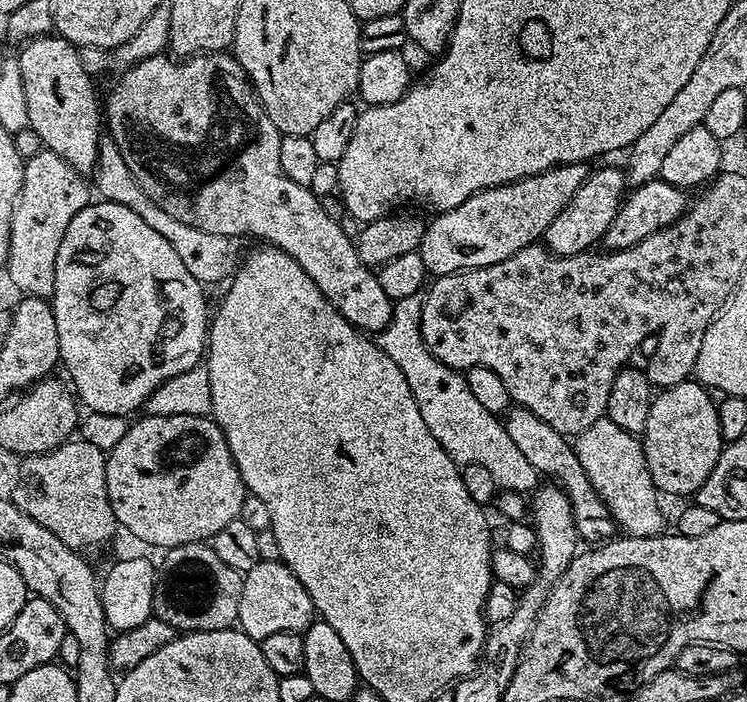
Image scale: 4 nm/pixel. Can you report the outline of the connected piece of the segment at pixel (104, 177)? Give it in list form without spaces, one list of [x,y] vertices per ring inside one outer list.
[[[110,138],[101,139],[94,169],[95,176],[94,188],[96,192],[100,191],[99,199],[109,200],[118,206],[126,206],[126,210],[134,210],[134,214],[138,214],[138,218],[142,218],[146,226],[151,226],[157,234],[162,234],[162,238],[166,238],[166,242],[170,242],[170,246],[174,246],[174,251],[177,252],[178,258],[182,258],[186,270],[190,270],[190,274],[194,274],[194,278],[198,278],[200,284],[211,286],[211,284],[221,283],[220,285],[223,285],[233,275],[238,266],[237,241],[233,237],[222,234],[206,234],[206,230],[186,226],[178,222],[178,218],[166,214],[166,210],[162,210],[162,206],[154,202],[152,195],[145,192],[143,186],[134,178],[134,174],[130,174],[130,166],[126,166],[126,158],[122,158],[118,146]]]

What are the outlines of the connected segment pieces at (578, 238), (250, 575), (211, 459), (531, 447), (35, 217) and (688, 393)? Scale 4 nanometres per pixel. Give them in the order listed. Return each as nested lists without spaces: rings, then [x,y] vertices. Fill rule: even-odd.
[[[600,168],[589,171],[588,179],[580,184],[580,188],[574,194],[574,198],[562,210],[562,214],[558,214],[558,218],[554,218],[554,222],[550,222],[550,226],[546,226],[542,237],[542,243],[549,253],[554,256],[573,256],[574,254],[582,254],[589,250],[595,249],[595,244],[599,245],[604,239],[606,230],[610,230],[610,222],[614,222],[614,214],[618,214],[620,202],[626,195],[626,176],[623,171],[620,172],[616,168]]]
[[[260,560],[254,570],[243,573],[243,577],[242,602],[238,602],[239,631],[259,642],[270,638],[270,634],[303,634],[312,625],[316,608],[310,594],[283,560]]]
[[[178,414],[177,416],[150,416],[141,415],[140,421],[129,423],[126,434],[122,434],[122,438],[118,442],[118,446],[114,446],[112,451],[107,453],[108,465],[106,466],[106,490],[110,498],[110,506],[116,515],[117,525],[121,529],[124,528],[132,536],[137,536],[144,544],[153,544],[159,550],[167,550],[169,548],[177,548],[183,544],[198,544],[201,542],[211,541],[214,534],[218,534],[218,530],[222,530],[222,526],[227,526],[230,522],[234,522],[243,512],[244,496],[246,497],[246,489],[242,478],[236,469],[234,458],[230,454],[230,446],[226,442],[226,438],[222,434],[222,430],[216,421],[207,416],[187,416],[186,414]]]
[[[519,406],[509,407],[508,411],[503,413],[502,423],[511,441],[518,446],[519,453],[523,453],[523,457],[530,462],[534,470],[566,494],[572,507],[577,537],[581,541],[592,540],[588,542],[607,541],[617,531],[618,525],[590,480],[586,478],[586,472],[578,462],[576,449],[570,443],[569,437],[554,430],[550,422],[542,422],[538,414]]]
[[[42,148],[38,154],[27,157],[24,163],[23,188],[11,220],[10,250],[6,265],[9,280],[14,287],[22,290],[23,295],[51,299],[54,290],[55,263],[62,238],[65,237],[66,229],[74,216],[80,213],[92,198],[89,183],[87,186],[85,180],[87,179],[83,173],[74,170],[68,162],[48,149]]]
[[[692,378],[657,391],[653,395],[650,418],[646,418],[646,430],[642,434],[642,443],[646,466],[650,470],[650,478],[661,493],[669,492],[672,496],[691,497],[706,482],[706,478],[710,478],[710,470],[714,470],[720,457],[720,449],[726,443],[718,426],[716,406],[717,401],[714,399],[713,393]]]

